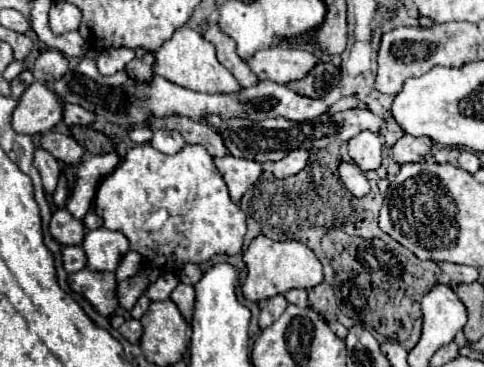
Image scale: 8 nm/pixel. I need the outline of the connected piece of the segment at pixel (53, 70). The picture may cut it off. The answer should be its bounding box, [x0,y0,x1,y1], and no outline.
[31,50,67,82]

